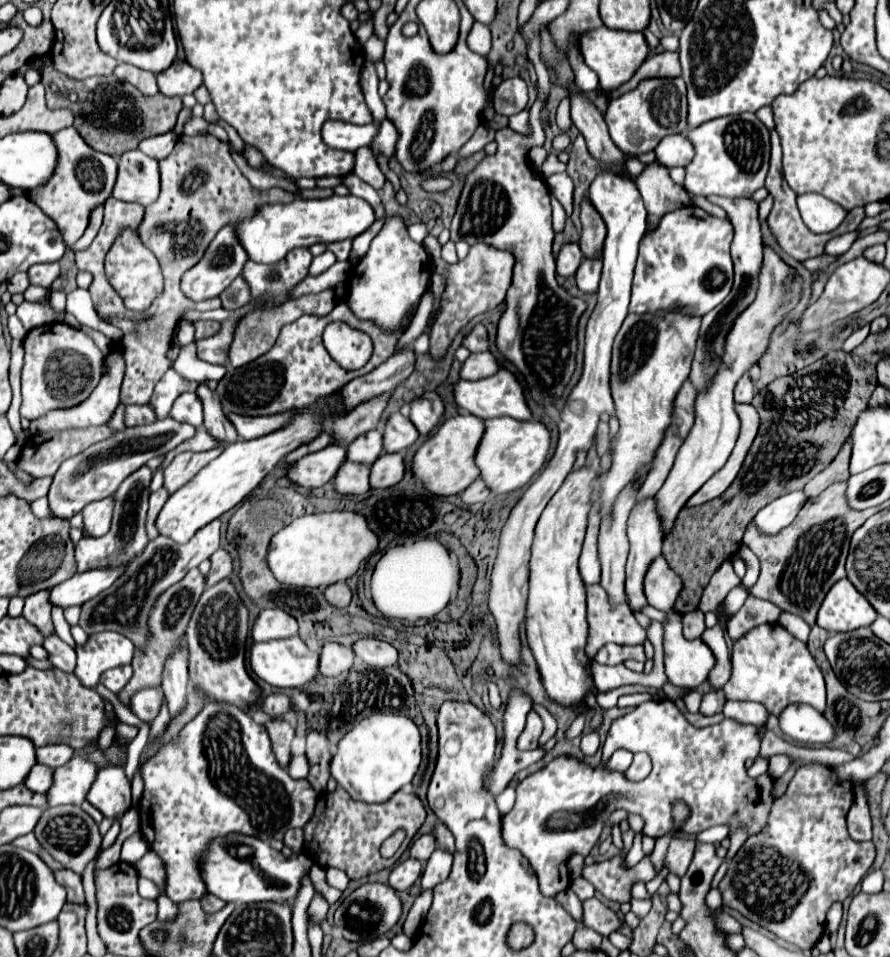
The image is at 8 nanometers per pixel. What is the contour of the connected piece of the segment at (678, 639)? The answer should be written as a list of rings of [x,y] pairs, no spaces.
[[[667,616],[665,622],[665,674],[669,682],[681,688],[697,688],[707,680],[715,666],[715,656],[701,638],[685,640],[677,630],[677,616]]]

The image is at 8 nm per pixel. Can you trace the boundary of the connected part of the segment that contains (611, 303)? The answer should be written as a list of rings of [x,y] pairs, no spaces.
[[[615,172],[599,174],[591,188],[589,188],[589,202],[593,208],[601,214],[603,222],[607,224],[607,235],[603,245],[603,267],[601,273],[601,284],[597,290],[597,306],[589,316],[587,328],[585,328],[585,348],[583,348],[583,372],[569,394],[565,408],[561,410],[559,420],[559,442],[553,458],[547,462],[547,468],[539,472],[539,476],[533,480],[533,484],[527,488],[527,492],[521,496],[521,500],[515,504],[507,524],[501,532],[501,544],[497,562],[493,566],[491,574],[491,594],[489,594],[489,610],[495,616],[499,640],[501,640],[501,654],[507,662],[515,664],[519,660],[519,624],[525,616],[525,602],[527,602],[527,582],[529,582],[529,550],[533,540],[535,524],[551,500],[551,496],[559,490],[567,474],[571,472],[571,466],[575,462],[575,456],[579,450],[587,450],[591,446],[593,434],[599,424],[601,412],[607,410],[607,414],[613,414],[613,400],[609,390],[609,360],[611,360],[611,344],[615,338],[615,332],[619,332],[629,306],[631,296],[631,280],[633,280],[633,268],[637,260],[637,248],[639,240],[645,232],[645,206],[639,196],[639,190],[635,184]]]

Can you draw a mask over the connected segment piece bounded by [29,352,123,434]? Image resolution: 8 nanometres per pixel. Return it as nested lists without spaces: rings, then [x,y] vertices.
[[[111,352],[109,356],[109,372],[105,374],[105,378],[101,378],[99,386],[89,394],[87,400],[83,400],[81,404],[73,406],[73,408],[59,408],[59,410],[51,410],[47,414],[43,414],[41,418],[33,420],[29,426],[29,434],[37,434],[43,430],[65,430],[65,428],[89,428],[89,426],[101,426],[107,424],[113,414],[115,408],[119,406],[119,380],[123,378],[123,360],[121,356],[115,356],[115,352]]]

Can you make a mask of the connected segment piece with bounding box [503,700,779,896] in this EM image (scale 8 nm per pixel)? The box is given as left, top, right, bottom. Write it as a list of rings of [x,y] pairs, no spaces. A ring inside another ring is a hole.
[[[649,700],[641,706],[633,708],[625,716],[617,718],[611,724],[611,730],[607,734],[605,746],[603,746],[603,758],[597,766],[589,766],[583,760],[577,760],[575,756],[557,756],[549,764],[545,764],[535,774],[527,776],[517,786],[517,802],[509,814],[503,816],[503,840],[511,844],[511,848],[517,848],[523,852],[523,856],[529,860],[529,864],[535,868],[535,874],[539,878],[539,888],[545,896],[555,896],[561,890],[569,888],[569,874],[567,874],[567,860],[573,852],[581,852],[587,856],[593,846],[599,842],[601,830],[609,818],[611,812],[623,808],[627,814],[639,814],[645,822],[643,834],[651,838],[661,838],[669,832],[695,836],[711,826],[729,826],[729,834],[737,830],[745,830],[747,836],[755,836],[767,828],[767,820],[771,814],[771,806],[775,802],[775,786],[779,778],[775,778],[771,772],[765,772],[757,778],[751,778],[747,774],[745,763],[748,759],[754,759],[759,755],[761,740],[757,728],[753,724],[741,724],[733,718],[725,718],[723,722],[707,728],[693,728],[681,710],[671,700]],[[615,750],[629,750],[633,754],[647,752],[653,762],[651,774],[641,782],[627,780],[625,772],[607,768],[607,762]],[[677,802],[685,802],[689,806],[689,818],[685,818],[681,824],[673,818],[673,806]]]

